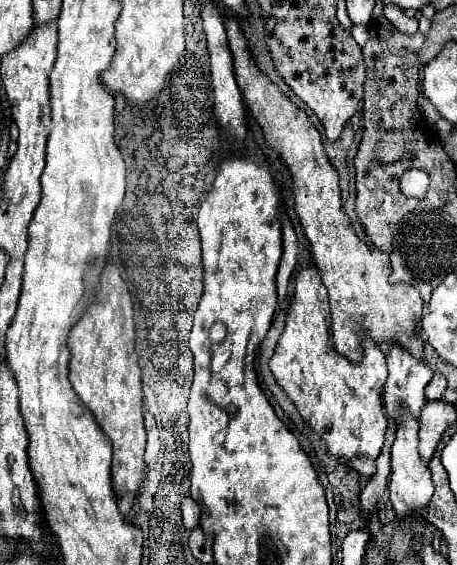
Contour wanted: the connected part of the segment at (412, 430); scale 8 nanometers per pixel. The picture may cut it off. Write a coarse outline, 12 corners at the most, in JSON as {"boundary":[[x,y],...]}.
{"boundary":[[397,418],[391,448],[391,504],[419,520],[433,496],[429,466],[417,452],[419,422]]}

